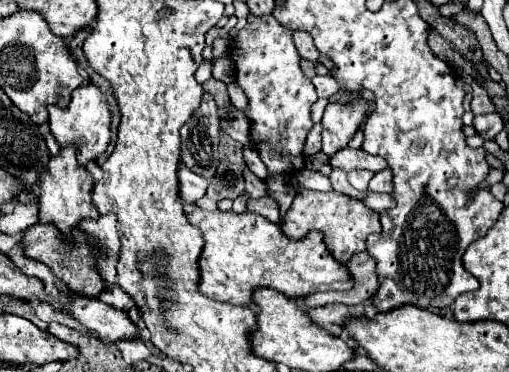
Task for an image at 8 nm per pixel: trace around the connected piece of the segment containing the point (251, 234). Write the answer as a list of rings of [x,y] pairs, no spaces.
[[[195,207],[189,215],[189,223],[197,225],[203,233],[205,245],[199,257],[199,293],[217,299],[217,301],[231,301],[233,305],[249,305],[251,293],[257,287],[271,287],[279,293],[301,299],[305,295],[317,293],[317,291],[345,291],[351,289],[351,277],[343,269],[341,263],[335,263],[329,251],[323,243],[323,233],[311,231],[303,239],[287,239],[281,231],[281,227],[273,221],[267,221],[265,217],[257,213],[235,213],[235,211],[207,211],[201,207]]]

